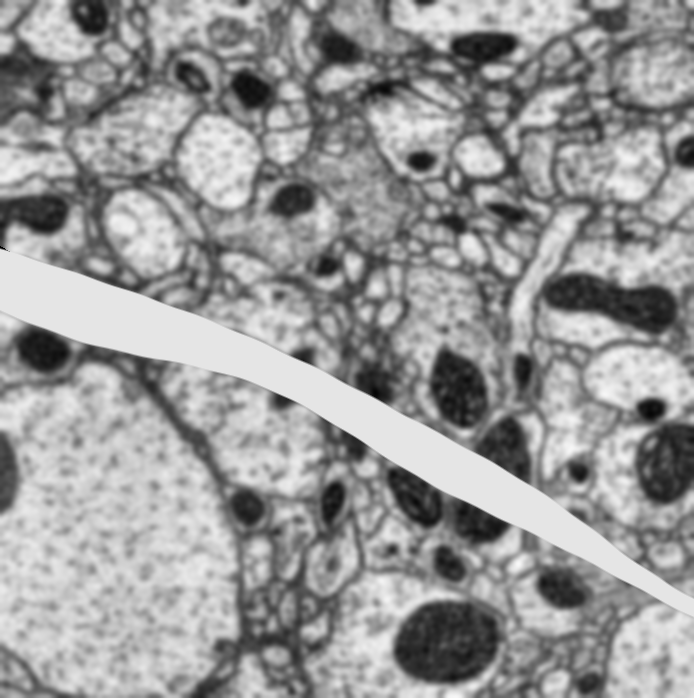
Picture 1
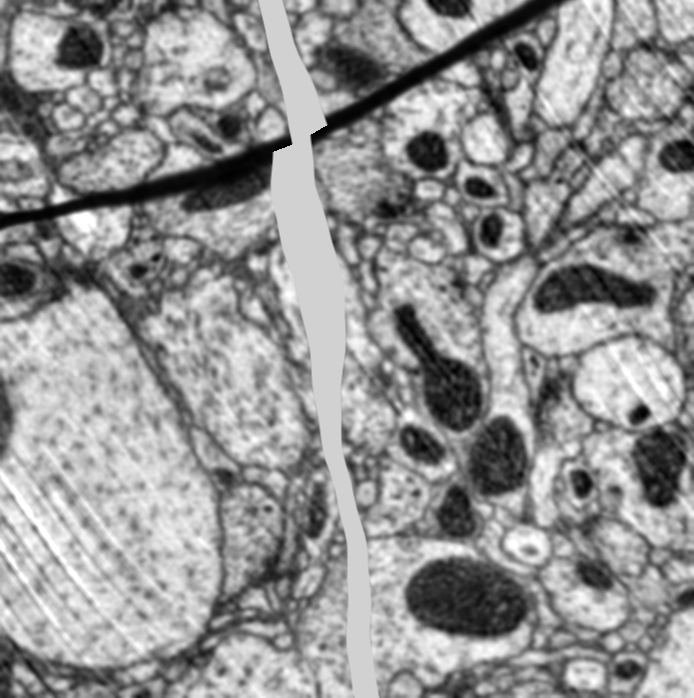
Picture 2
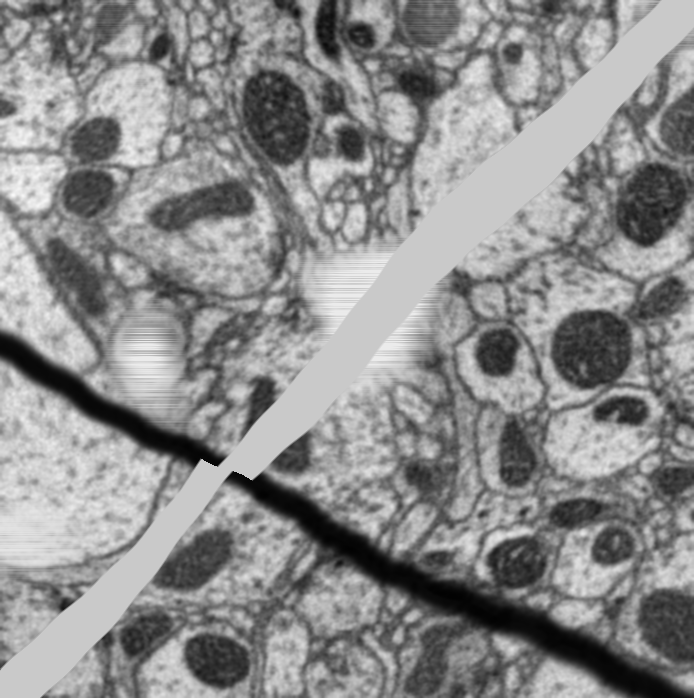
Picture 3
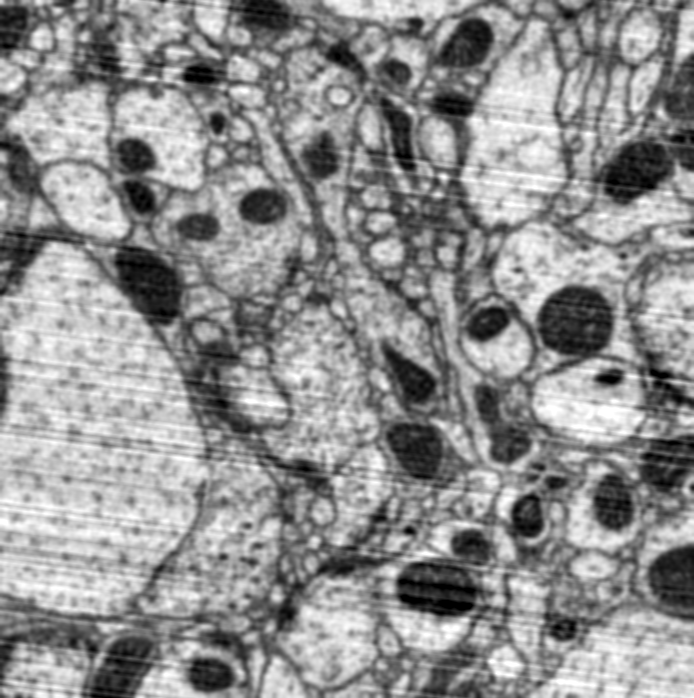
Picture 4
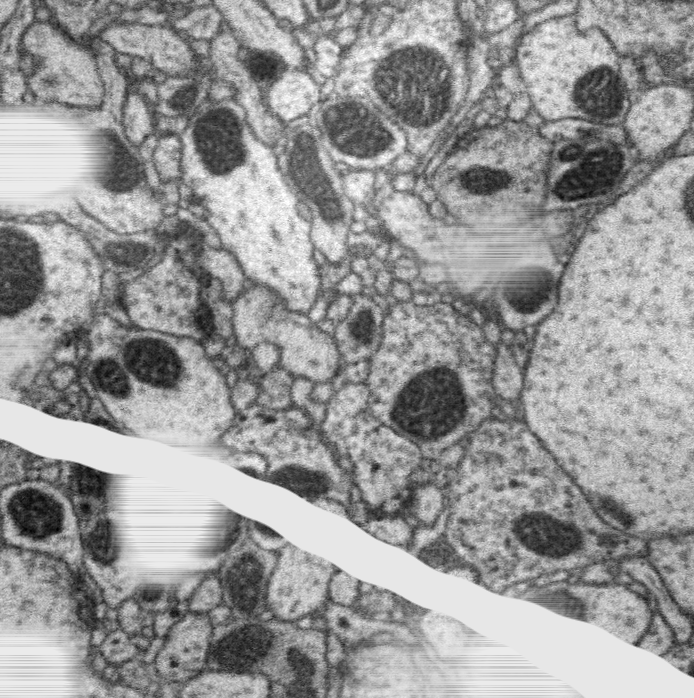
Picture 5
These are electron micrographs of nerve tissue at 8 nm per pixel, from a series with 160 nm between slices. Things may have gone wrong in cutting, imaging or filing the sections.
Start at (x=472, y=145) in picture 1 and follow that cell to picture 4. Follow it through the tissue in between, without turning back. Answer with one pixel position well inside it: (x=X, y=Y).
(x=438, y=138)

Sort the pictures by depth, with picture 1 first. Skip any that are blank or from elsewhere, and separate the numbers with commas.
1, 2, 4, 3, 5

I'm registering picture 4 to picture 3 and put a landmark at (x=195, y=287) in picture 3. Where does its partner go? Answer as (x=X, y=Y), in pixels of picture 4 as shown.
(x=218, y=278)

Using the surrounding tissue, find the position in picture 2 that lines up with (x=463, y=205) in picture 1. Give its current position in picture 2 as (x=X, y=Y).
(x=471, y=205)

